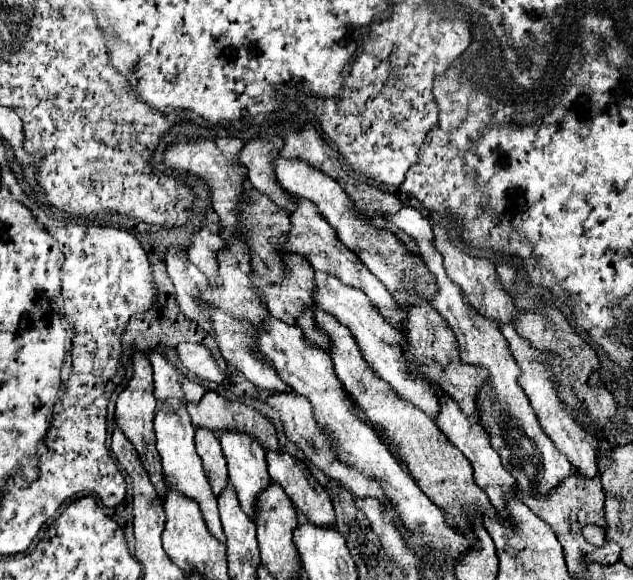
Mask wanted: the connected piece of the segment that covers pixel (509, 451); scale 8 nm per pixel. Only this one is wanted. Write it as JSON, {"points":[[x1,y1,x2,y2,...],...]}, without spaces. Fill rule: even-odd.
{"points":[[404,205,404,209,396,213,396,217,386,217,386,219,394,223,398,229,410,233,418,241,420,259,434,273,436,283,438,283,438,293,432,299,432,307,448,321,448,325,456,333,462,361,470,365,482,365,490,371,490,381,486,383,482,393,478,393,478,411,482,417,482,425,488,429,488,435,492,439,492,447,502,459,502,465,510,469,510,473,518,481,520,491,524,491,530,497,540,497,540,495,546,497,552,489,556,489,568,477,572,477,576,469,566,461,566,457,562,457,562,453,558,453,558,449,554,449,550,437,542,431,526,393,518,385,520,369,514,357,510,357,506,339,502,337,500,329,492,325,492,321,478,317,470,307,466,307,462,299,462,291,458,289,456,283,452,283,446,277,446,271,442,267,442,255,436,251,434,241,432,241,434,233,432,233,430,221,422,217,418,209,408,207,408,205]]}

